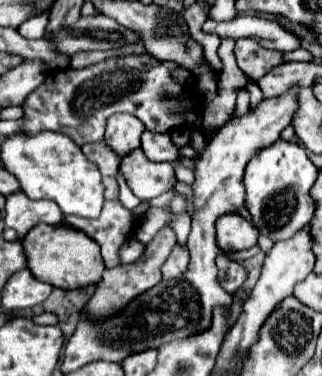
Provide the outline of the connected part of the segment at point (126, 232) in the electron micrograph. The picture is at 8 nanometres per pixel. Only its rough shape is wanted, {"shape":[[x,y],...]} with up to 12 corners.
{"shape":[[106,200],[98,218],[64,222],[100,244],[106,268],[120,264],[120,248],[138,218],[120,200]]}

